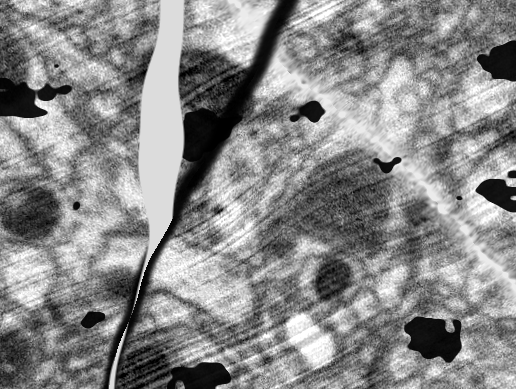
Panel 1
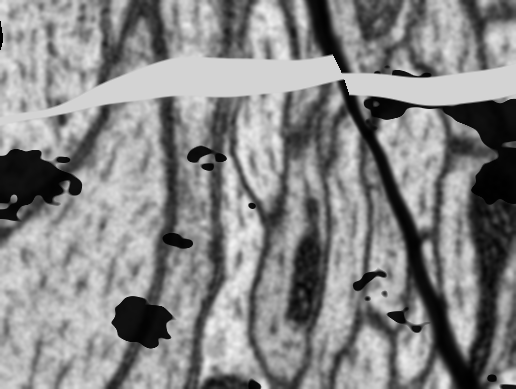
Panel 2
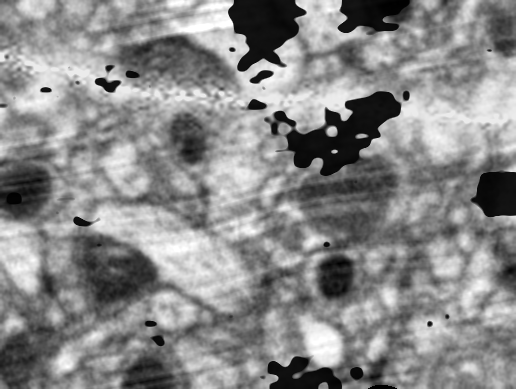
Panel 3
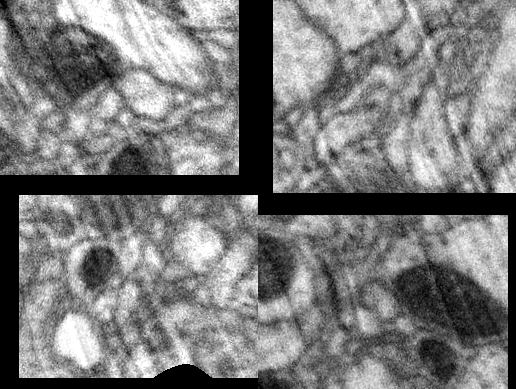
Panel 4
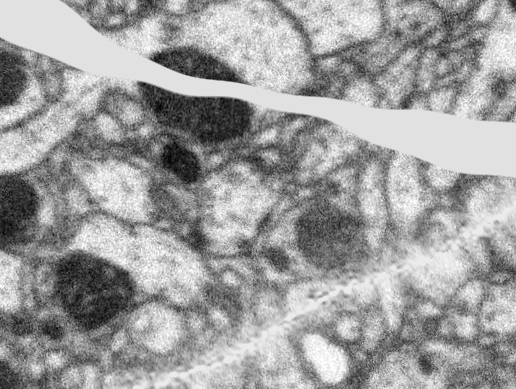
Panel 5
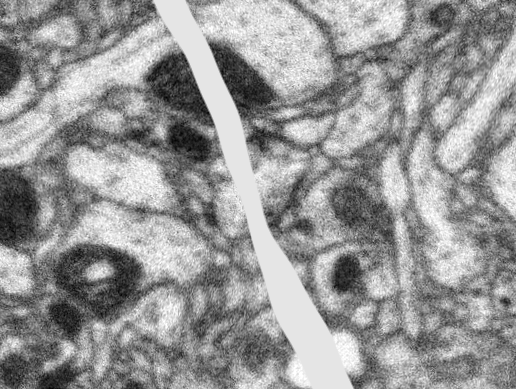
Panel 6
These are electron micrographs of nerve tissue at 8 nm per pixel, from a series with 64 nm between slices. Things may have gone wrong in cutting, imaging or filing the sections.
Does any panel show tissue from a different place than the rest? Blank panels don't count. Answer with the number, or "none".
2

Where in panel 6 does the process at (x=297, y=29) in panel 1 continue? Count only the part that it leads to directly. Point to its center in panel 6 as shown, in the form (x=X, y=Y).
(x=357, y=0)

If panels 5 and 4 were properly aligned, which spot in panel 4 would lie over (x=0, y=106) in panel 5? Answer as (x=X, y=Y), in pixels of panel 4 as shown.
(x=265, y=297)

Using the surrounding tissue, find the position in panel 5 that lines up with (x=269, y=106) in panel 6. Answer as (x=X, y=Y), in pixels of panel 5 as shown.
(x=246, y=131)

